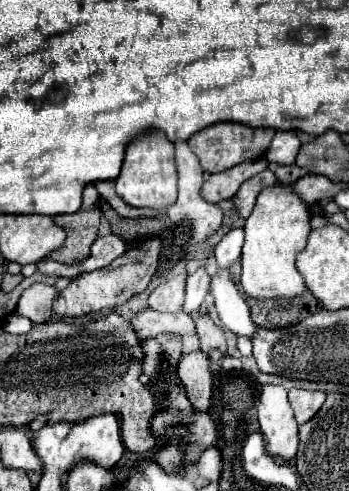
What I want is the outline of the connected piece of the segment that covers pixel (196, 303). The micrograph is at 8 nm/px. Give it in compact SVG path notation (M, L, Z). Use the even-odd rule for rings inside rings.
M198 269L194 275L188 277L188 285L186 285L186 301L184 301L184 311L186 313L194 313L198 311L198 307L202 305L206 291L208 291L208 273L204 269Z

